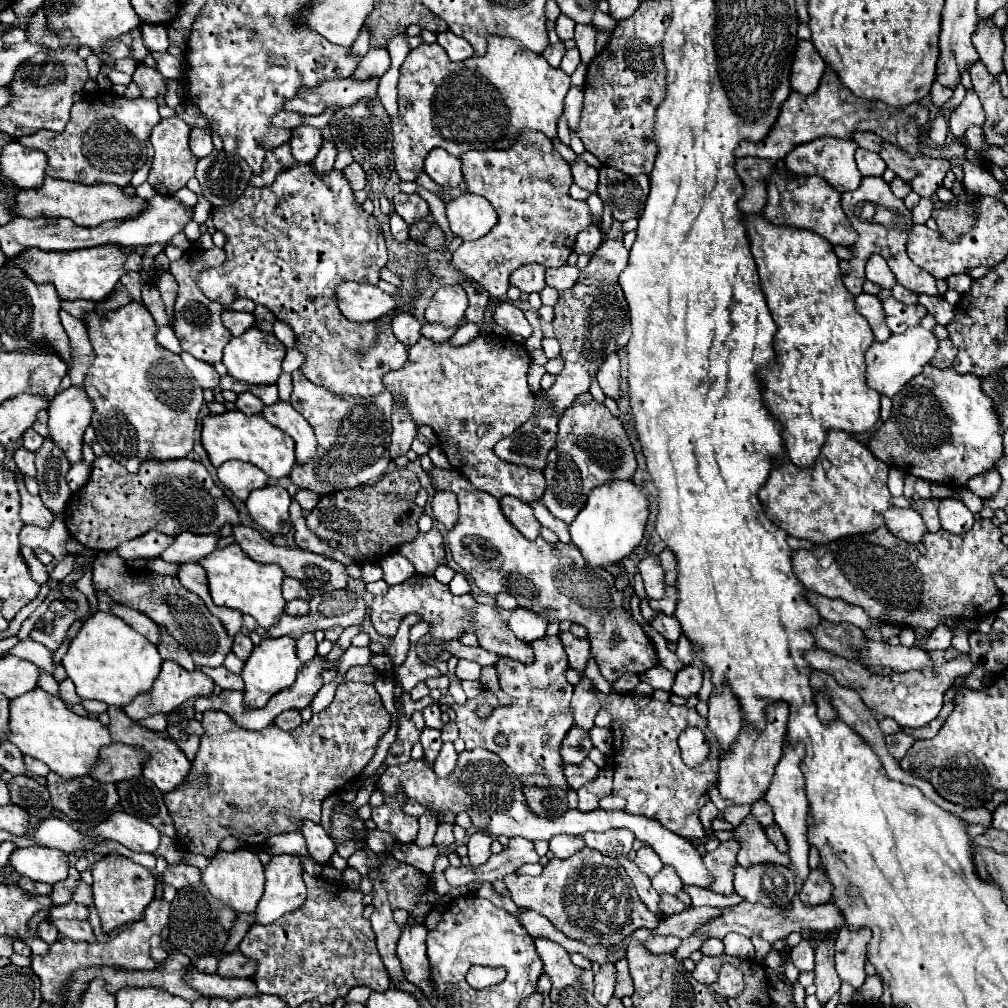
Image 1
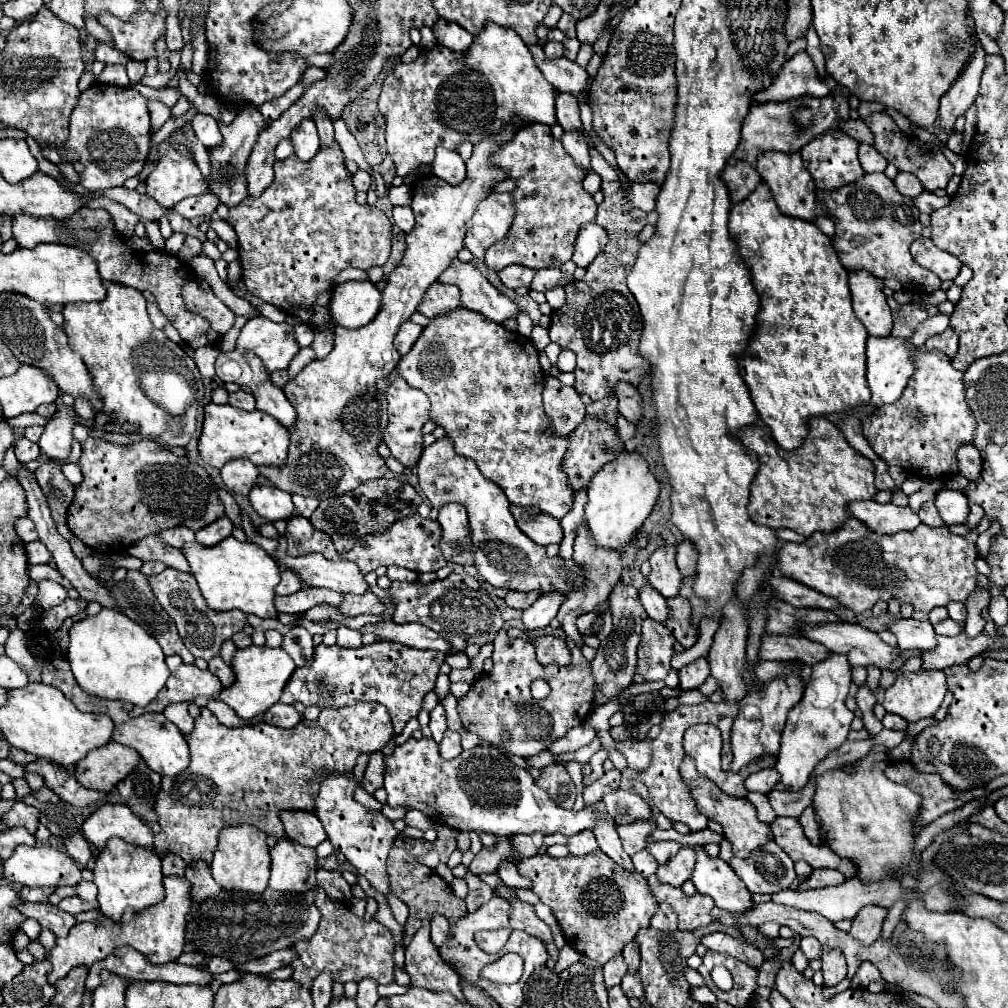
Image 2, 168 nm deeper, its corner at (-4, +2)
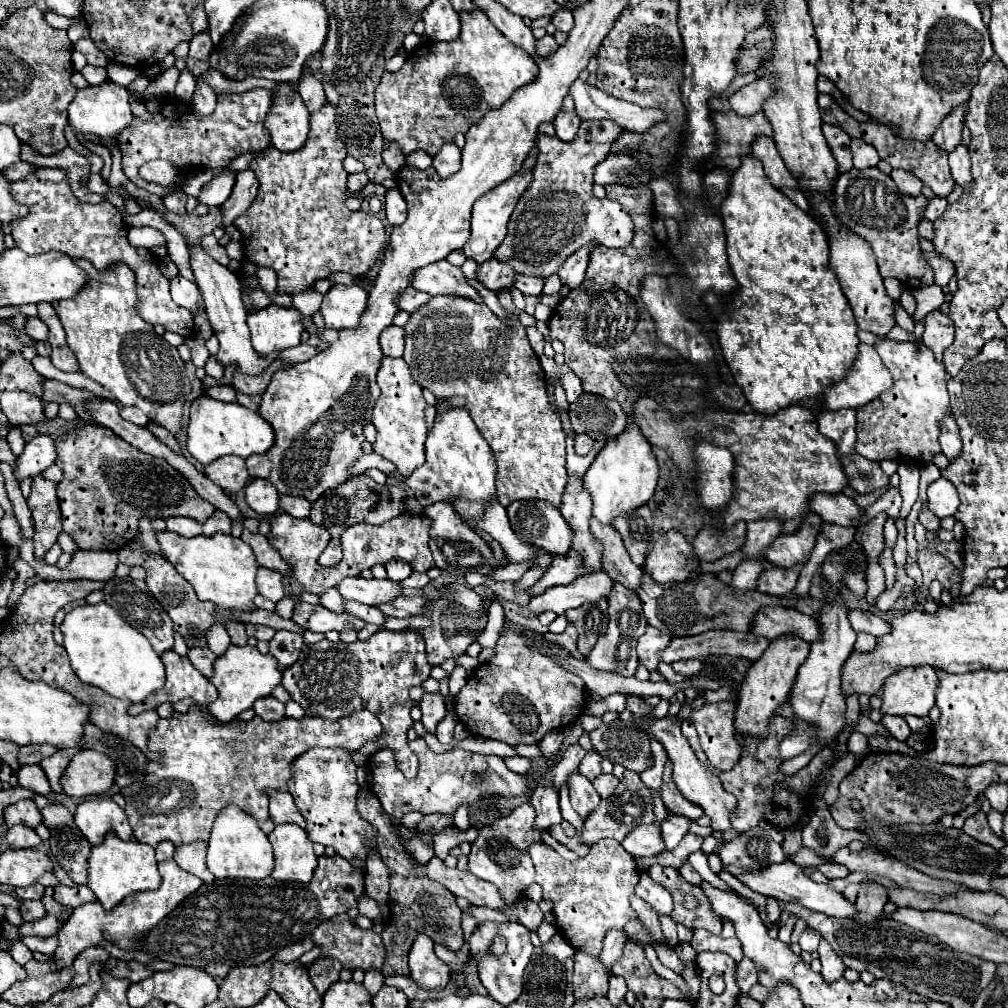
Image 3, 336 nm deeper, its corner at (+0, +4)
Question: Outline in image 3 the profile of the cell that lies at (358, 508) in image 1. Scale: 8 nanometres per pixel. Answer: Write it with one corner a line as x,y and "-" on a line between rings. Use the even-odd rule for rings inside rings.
361,474
361,476
353,476
347,482
343,482
337,488
331,488
327,492
323,492
311,506
311,520
319,522
321,526
325,526
331,532
331,542
329,546
323,550
323,554
319,556
319,564
321,566
335,566
341,560
341,532
345,528
349,528
351,524
357,522
367,522
367,524
383,524
395,516
399,516
401,512
405,512
403,506
403,498
405,498
405,490
401,490
399,486
379,486
377,482
373,482
373,478

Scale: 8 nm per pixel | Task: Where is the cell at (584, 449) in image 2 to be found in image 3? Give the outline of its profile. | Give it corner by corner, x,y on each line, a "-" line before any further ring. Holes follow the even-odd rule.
577,434
575,436
575,452
579,456
585,456
591,448
593,448
593,440
589,436
585,436
585,434

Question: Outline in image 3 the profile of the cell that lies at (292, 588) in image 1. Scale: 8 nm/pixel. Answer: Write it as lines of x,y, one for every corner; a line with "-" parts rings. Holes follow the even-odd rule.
259,568
255,580
257,580
257,590
259,590
259,594
265,596
267,600
277,602
277,600
281,600
281,598
285,596
285,592
283,592
283,582
281,582
283,576
281,576
279,572
269,570
269,568

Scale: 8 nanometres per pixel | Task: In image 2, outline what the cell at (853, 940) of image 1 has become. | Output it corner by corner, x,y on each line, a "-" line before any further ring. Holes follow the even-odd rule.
867,906
863,910
859,910
859,914
853,920
851,926
851,936
857,938
863,946
871,946
871,942
875,942
881,934
881,924
887,916
885,908
879,906

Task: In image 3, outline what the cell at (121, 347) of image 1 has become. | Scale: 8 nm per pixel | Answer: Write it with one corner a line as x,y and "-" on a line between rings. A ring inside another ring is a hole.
79,258
75,262
87,272
87,282
73,298
59,300
53,308
61,318
67,332
67,346
75,352
81,372
109,390
123,406
153,408
149,418
175,434
191,384
177,348
163,336
157,336
153,326
137,316
135,274
127,264
95,270
89,260

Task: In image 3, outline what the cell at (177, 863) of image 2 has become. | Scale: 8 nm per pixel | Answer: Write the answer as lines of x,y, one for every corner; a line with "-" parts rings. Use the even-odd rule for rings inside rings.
161,842
155,846
155,852
157,852
157,862
163,862
163,860
173,858
175,846
173,846
173,842

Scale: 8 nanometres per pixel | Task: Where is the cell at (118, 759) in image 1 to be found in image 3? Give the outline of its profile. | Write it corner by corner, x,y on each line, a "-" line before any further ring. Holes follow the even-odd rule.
95,750
77,752
61,774
61,788
67,796
103,794
113,786
113,762

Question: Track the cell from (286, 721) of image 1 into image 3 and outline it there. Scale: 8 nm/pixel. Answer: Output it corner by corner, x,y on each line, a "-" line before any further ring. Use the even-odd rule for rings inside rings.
273,696
257,700
253,704
253,710
255,710
257,716
261,716
267,722
277,722
277,720
285,718
285,706
279,700
275,700

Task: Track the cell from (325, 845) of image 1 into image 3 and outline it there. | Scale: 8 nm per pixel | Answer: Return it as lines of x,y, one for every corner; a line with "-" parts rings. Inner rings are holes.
267,790
269,794
269,816
275,824
285,824
285,822
293,822
299,824
301,828
305,828
305,820
301,816
301,812
297,812
297,806
293,802
293,798
289,796
289,792
279,792
279,790

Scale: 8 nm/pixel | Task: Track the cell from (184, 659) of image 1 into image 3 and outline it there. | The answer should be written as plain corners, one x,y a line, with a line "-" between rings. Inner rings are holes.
129,576
111,578
105,584
103,594
105,594
105,602
109,606
113,606
135,630
139,630
141,634
145,634
149,638
149,642
153,644
157,654
163,654
173,648
173,622
171,622
169,614
163,610
163,606
153,598
153,594
149,592
149,588
143,580
133,580

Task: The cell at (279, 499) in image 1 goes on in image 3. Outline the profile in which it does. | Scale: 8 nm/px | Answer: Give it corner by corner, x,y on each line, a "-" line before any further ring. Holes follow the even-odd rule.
251,480
245,486
245,502
261,516
273,516
279,510
279,492
267,480

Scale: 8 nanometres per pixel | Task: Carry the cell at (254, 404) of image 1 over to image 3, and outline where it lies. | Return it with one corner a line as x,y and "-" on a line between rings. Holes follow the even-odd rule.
203,384
203,390
205,390
205,394
209,394
209,396
215,398
215,400
221,400
221,402
235,402
235,390
233,390
233,386
225,386
225,384
205,386
205,384

